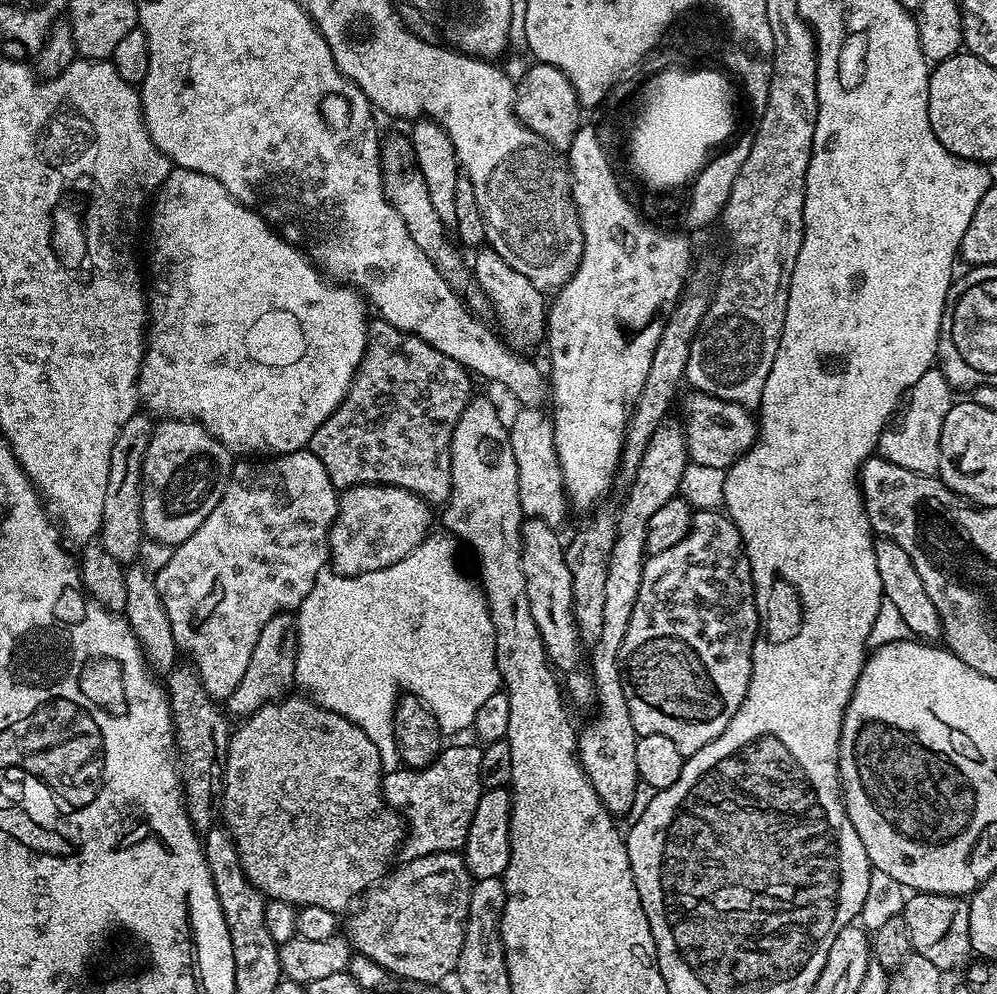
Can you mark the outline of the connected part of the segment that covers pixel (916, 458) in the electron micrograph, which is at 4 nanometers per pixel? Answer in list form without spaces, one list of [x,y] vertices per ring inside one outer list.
[[[939,367],[926,370],[926,374],[922,374],[922,378],[918,378],[918,382],[914,382],[914,386],[910,386],[910,390],[904,393],[900,407],[882,430],[876,444],[878,455],[886,462],[894,462],[894,466],[902,466],[902,470],[923,476],[936,476],[940,471],[942,422],[946,422],[946,414],[950,414],[952,409],[952,396],[954,390],[946,382]]]

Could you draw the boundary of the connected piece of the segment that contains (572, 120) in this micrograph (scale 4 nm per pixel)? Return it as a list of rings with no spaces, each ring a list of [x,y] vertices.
[[[539,62],[533,65],[533,68],[525,70],[524,77],[516,84],[516,116],[527,128],[534,130],[534,134],[546,138],[546,142],[553,144],[561,154],[567,153],[574,142],[574,134],[582,126],[582,101],[562,70]]]

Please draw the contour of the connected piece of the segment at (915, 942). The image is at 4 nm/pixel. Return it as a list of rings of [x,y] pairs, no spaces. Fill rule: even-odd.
[[[917,892],[904,901],[902,913],[909,932],[911,951],[934,962],[941,970],[967,965],[973,955],[970,946],[970,914],[968,900],[958,896]]]

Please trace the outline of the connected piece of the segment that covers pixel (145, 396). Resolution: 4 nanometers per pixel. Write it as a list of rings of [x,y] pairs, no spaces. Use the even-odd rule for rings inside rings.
[[[173,167],[168,173],[164,184],[158,189],[154,199],[151,201],[152,208],[152,268],[156,271],[156,293],[150,296],[150,323],[146,329],[146,347],[144,349],[144,361],[140,367],[140,379],[138,381],[138,400],[141,405],[144,404],[149,413],[156,418],[171,418],[174,420],[194,420],[197,424],[201,424],[205,430],[213,436],[218,442],[222,442],[228,447],[228,451],[233,454],[239,452],[252,452],[248,454],[267,454],[269,457],[285,456],[287,452],[298,452],[308,448],[310,438],[314,434],[314,430],[318,430],[318,426],[322,426],[322,422],[326,422],[326,418],[330,418],[330,414],[334,414],[336,407],[342,402],[342,398],[348,392],[348,388],[352,384],[354,374],[358,370],[358,366],[364,357],[364,351],[368,345],[368,323],[370,316],[364,313],[366,309],[366,301],[355,288],[345,286],[339,282],[329,283],[323,272],[319,271],[315,264],[299,251],[294,244],[288,243],[273,225],[267,220],[260,217],[259,212],[255,212],[253,208],[248,208],[244,204],[237,202],[233,196],[226,190],[226,186],[222,186],[222,182],[218,182],[214,178],[210,178],[206,174],[198,174],[194,170],[186,170],[185,168]]]

